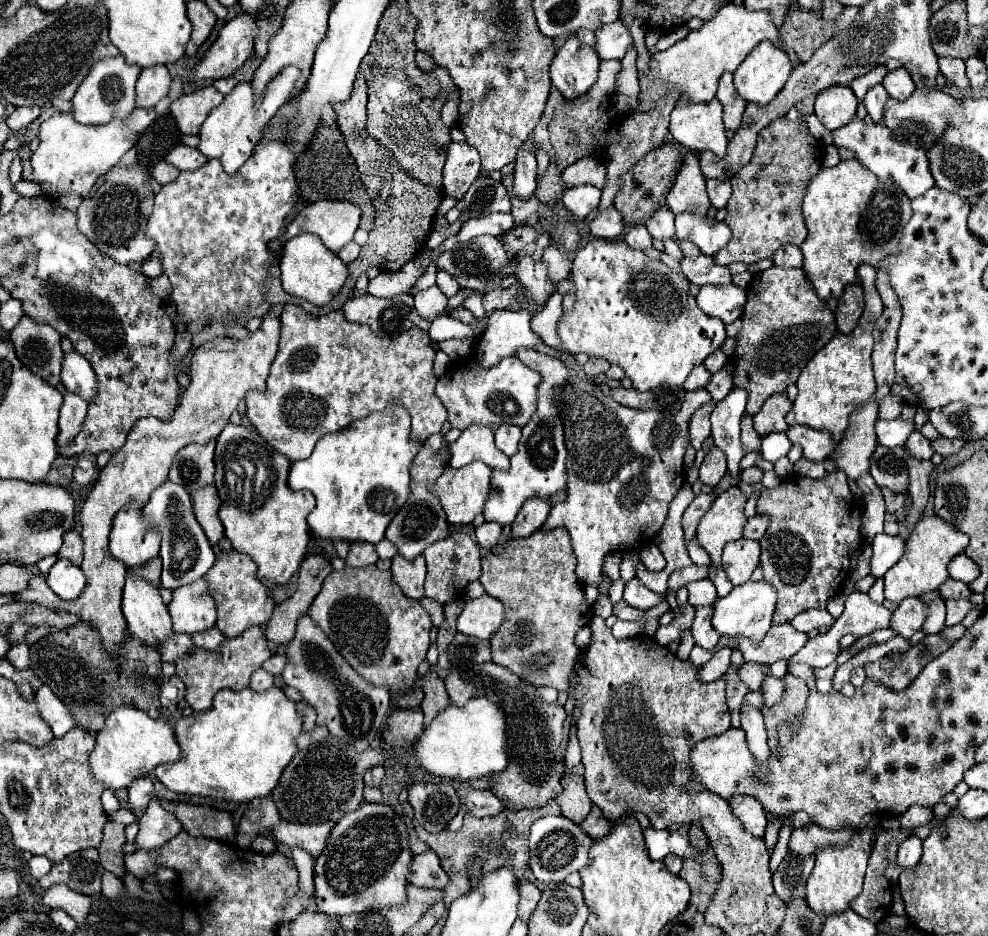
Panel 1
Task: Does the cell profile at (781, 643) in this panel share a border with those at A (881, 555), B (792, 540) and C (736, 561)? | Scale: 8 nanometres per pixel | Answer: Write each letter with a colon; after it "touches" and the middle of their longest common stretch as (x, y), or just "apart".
A: apart
B: touches (780, 623)
C: apart

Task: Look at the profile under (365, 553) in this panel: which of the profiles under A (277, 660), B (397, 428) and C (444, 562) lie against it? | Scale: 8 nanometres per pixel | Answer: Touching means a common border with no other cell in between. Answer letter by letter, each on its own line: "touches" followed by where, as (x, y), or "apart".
A: apart
B: touches (363, 541)
C: apart

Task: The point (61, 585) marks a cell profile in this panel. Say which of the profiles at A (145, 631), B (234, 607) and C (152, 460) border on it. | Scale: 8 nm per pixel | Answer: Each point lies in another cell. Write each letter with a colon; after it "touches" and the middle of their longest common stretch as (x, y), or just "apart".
A: apart
B: apart
C: touches (61, 597)

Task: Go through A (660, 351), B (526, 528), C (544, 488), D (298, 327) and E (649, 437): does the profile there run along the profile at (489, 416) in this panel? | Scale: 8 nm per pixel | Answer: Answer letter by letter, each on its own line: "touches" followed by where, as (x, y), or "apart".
A: apart
B: apart
C: touches (537, 387)
D: touches (440, 400)
E: apart

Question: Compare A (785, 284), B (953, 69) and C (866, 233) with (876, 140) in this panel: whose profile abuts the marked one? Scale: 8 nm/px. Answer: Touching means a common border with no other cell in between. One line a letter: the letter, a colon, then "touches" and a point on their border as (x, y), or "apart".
A: apart
B: apart
C: touches (868, 169)

